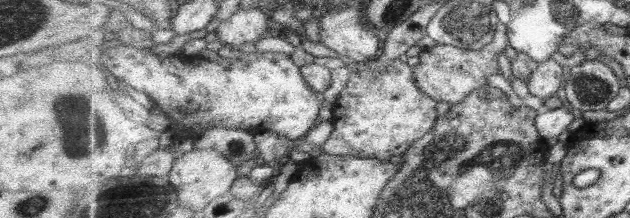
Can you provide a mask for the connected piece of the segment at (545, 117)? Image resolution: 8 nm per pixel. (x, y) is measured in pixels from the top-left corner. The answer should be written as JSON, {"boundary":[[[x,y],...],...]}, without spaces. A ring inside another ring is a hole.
{"boundary":[[[543,108],[536,116],[535,124],[538,128],[538,135],[542,136],[542,141],[550,148],[558,142],[558,135],[576,126],[578,120],[578,113],[574,110],[570,112],[565,108],[550,110]]]}

